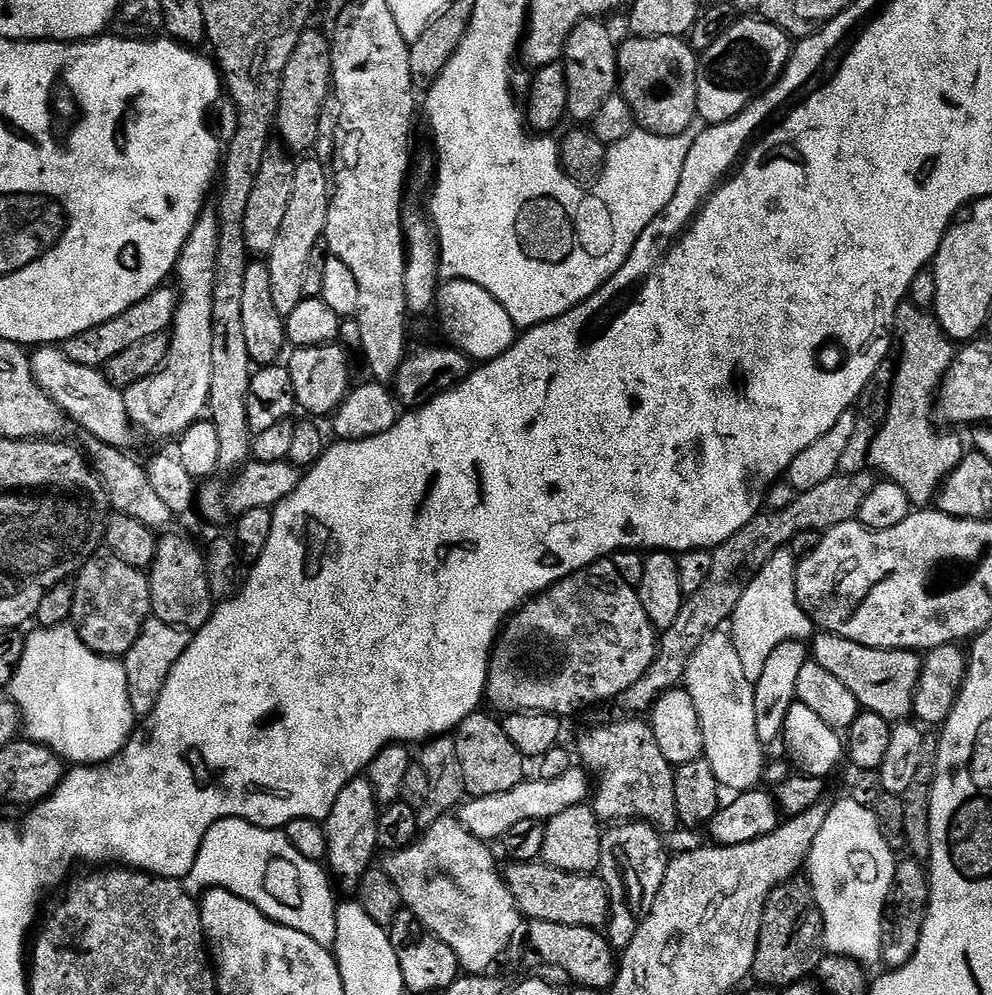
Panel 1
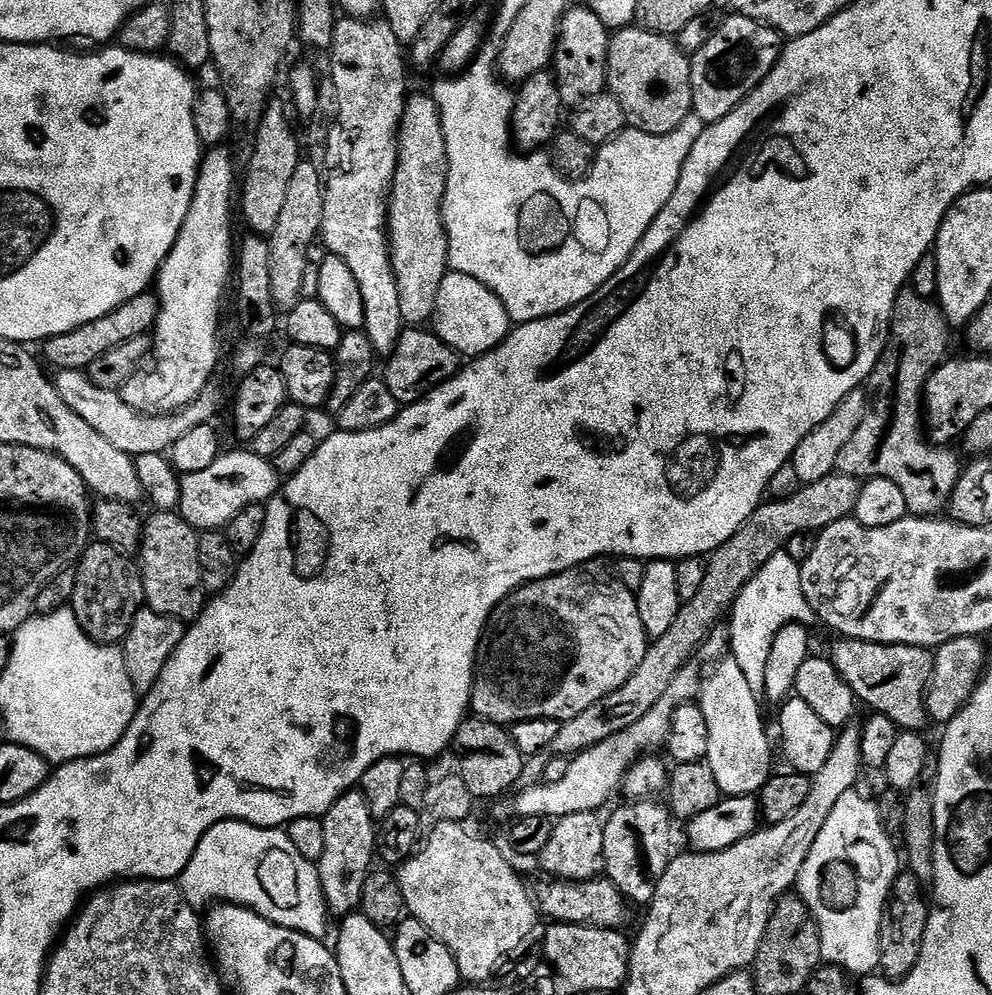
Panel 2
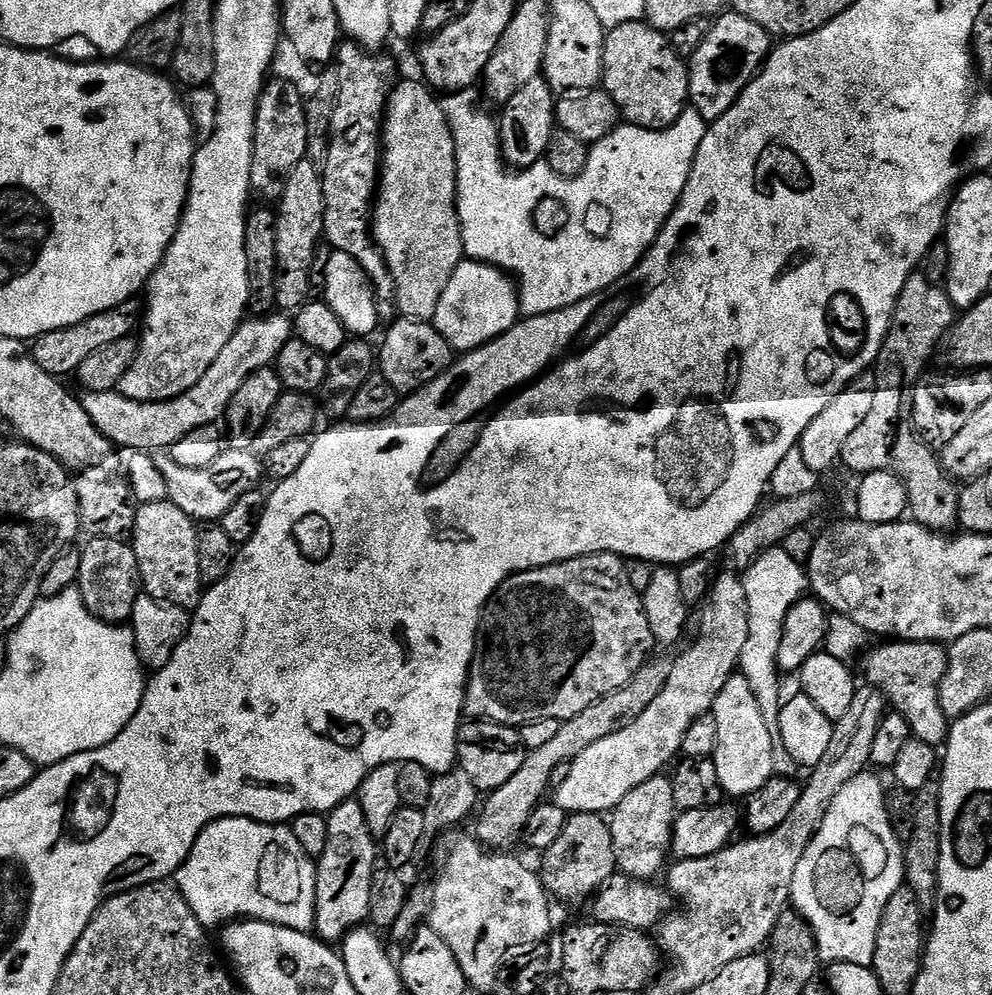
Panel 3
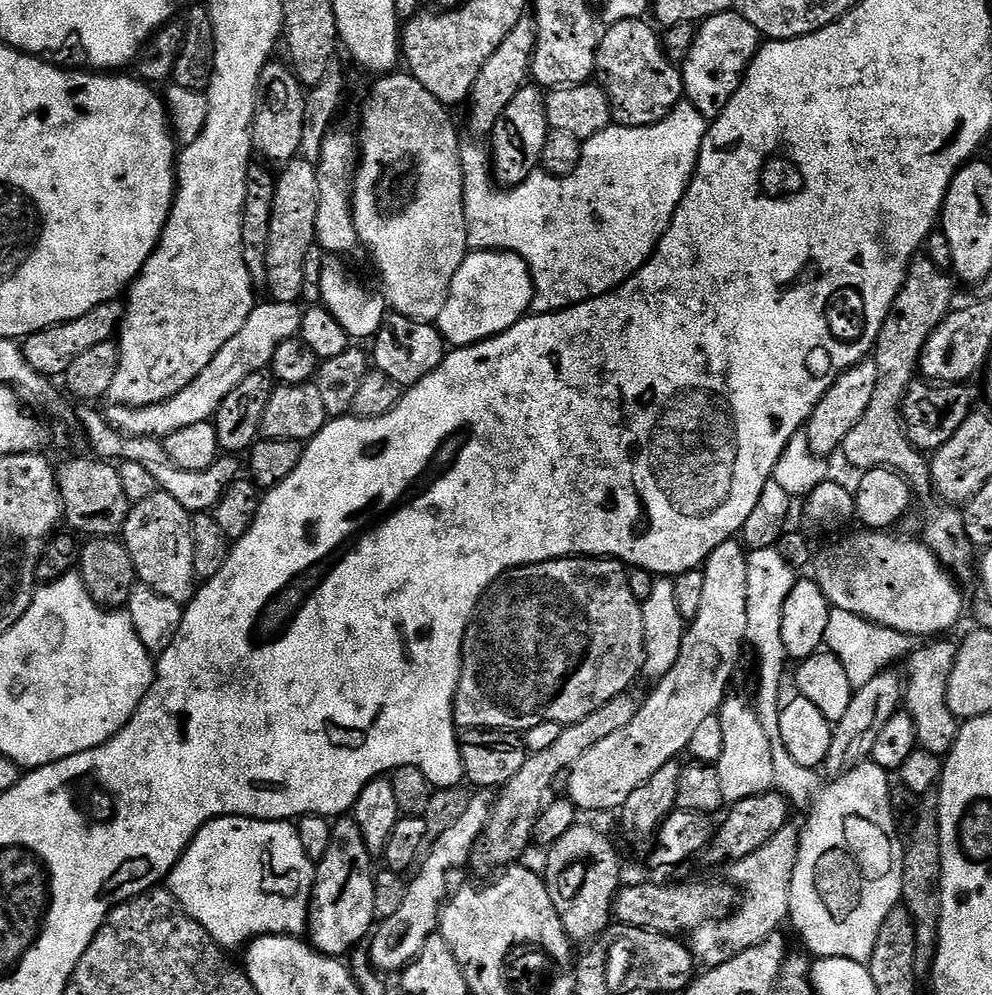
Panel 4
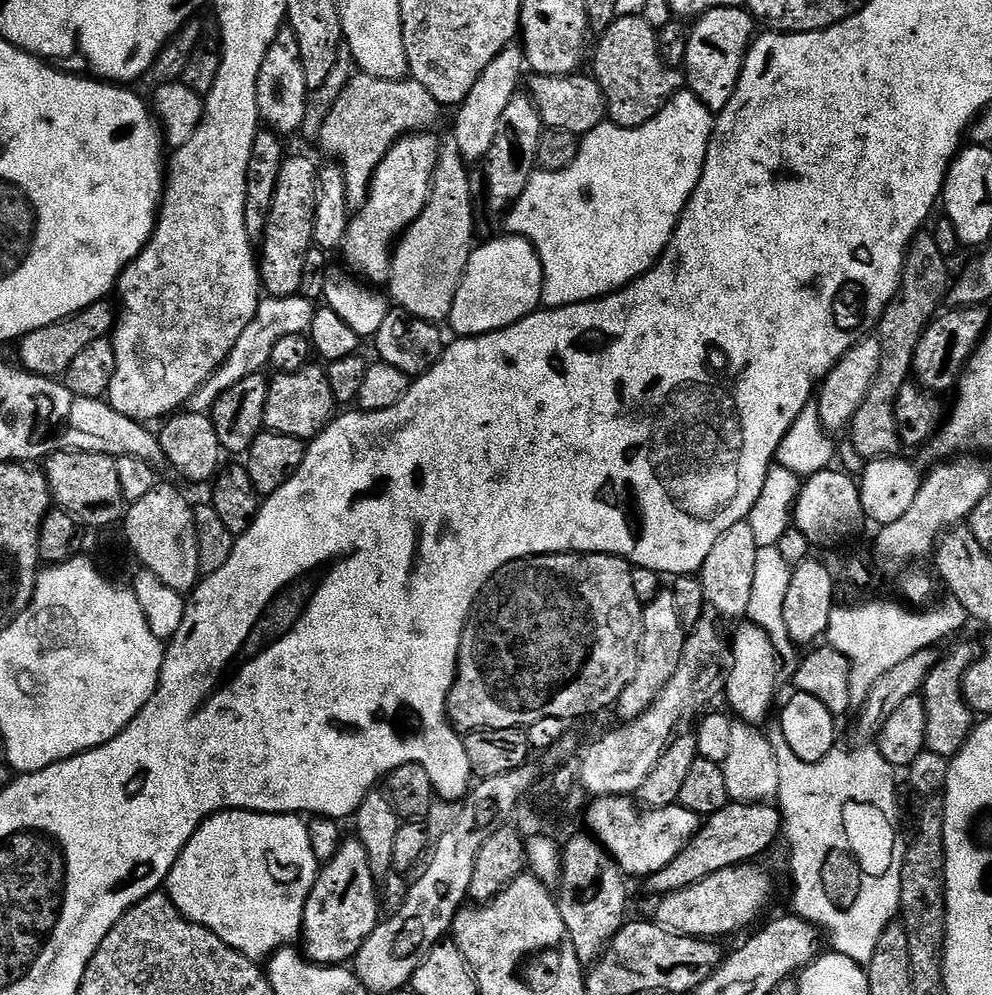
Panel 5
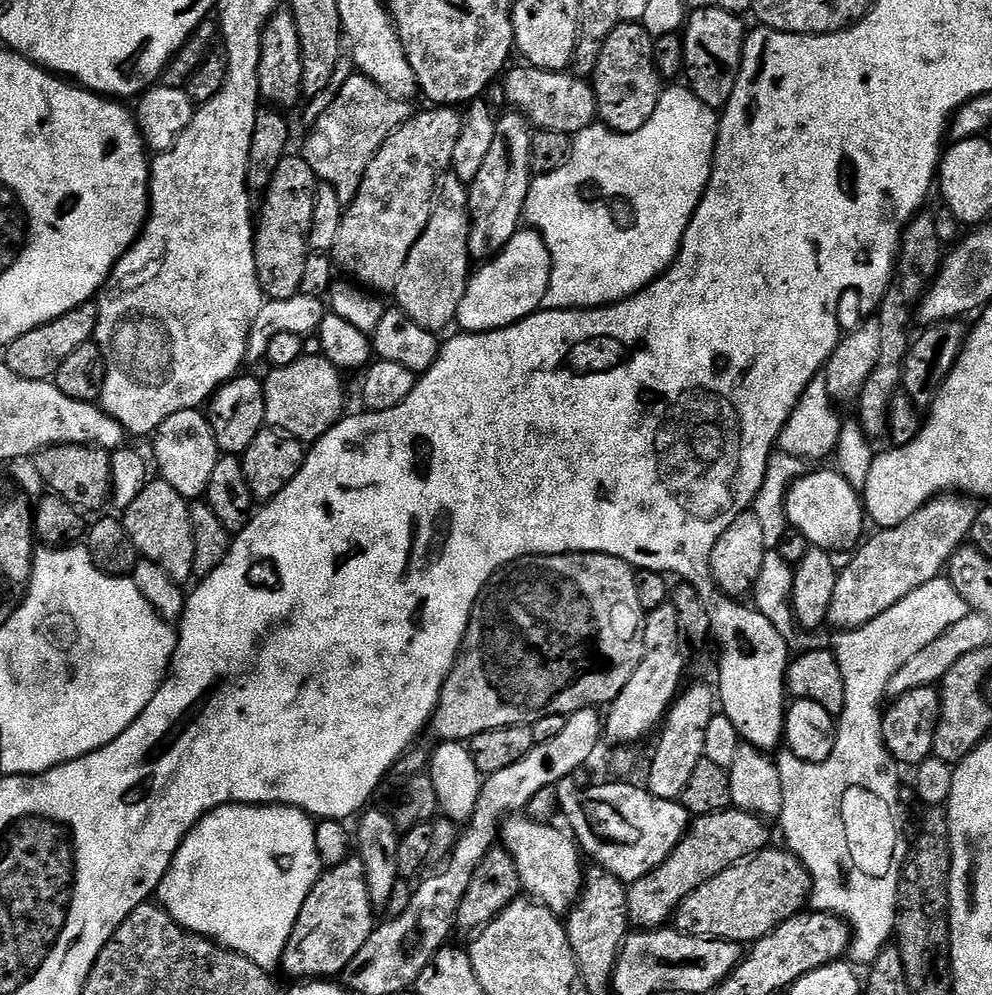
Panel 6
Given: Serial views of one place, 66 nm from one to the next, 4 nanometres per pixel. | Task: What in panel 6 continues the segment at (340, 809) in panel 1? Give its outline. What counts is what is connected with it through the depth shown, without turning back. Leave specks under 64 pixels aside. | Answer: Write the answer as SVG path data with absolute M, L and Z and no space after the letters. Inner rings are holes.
M358 858L327 869L310 890L298 922L284 947L282 969L292 978L336 978L366 946L374 927L374 909L366 886L366 870Z

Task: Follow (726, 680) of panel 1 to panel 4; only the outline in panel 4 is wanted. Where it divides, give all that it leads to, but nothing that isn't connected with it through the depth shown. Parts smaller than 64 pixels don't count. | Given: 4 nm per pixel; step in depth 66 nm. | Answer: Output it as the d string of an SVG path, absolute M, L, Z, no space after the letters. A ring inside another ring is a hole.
M729 695L720 707L722 722L722 758L714 767L718 770L718 779L722 781L722 794L729 805L737 804L751 796L757 796L773 787L774 758L770 758L770 741L755 707L740 696Z

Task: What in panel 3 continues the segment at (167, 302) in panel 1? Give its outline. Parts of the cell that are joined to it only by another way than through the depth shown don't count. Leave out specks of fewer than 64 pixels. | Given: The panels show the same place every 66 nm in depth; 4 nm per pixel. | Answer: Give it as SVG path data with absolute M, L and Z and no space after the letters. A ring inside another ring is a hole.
M136 298L127 300L110 310L102 310L69 328L50 330L46 334L37 336L30 344L34 362L38 362L38 366L42 366L46 374L57 378L71 377L78 370L78 366L82 366L82 362L90 358L90 354L102 350L102 346L110 346L110 342L122 342L122 338L132 336L141 327L142 304L138 301L139 299Z

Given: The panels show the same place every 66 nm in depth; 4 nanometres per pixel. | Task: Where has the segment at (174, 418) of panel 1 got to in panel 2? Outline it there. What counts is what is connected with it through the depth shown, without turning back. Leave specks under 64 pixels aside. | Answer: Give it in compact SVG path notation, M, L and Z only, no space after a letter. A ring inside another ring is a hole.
M216 146L211 150L203 153L200 161L200 173L198 174L198 182L194 188L194 198L190 204L190 214L186 216L186 222L182 224L182 230L178 236L178 242L174 244L170 250L170 254L162 262L160 274L154 281L154 291L160 298L160 314L156 319L154 329L154 347L150 357L151 364L149 370L141 370L138 374L134 374L134 378L130 378L130 382L126 382L126 386L121 388L119 393L122 399L127 402L130 407L139 412L144 412L147 416L165 416L167 412L177 412L180 408L187 406L194 398L198 398L198 394L202 389L209 387L212 371L216 368L216 363L220 360L220 315L224 312L224 295L229 295L230 285L234 280L234 240L232 244L232 212L234 216L234 201L238 196L238 172L236 176L236 164L232 161L232 156L227 152L227 147Z

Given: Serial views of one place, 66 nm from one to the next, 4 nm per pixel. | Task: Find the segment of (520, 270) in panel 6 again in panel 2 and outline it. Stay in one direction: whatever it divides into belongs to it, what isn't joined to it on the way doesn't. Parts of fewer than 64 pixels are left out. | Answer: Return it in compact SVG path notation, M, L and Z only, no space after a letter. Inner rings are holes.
M449 271L447 276L442 278L442 286L438 286L438 302L434 306L434 314L430 321L438 338L442 338L456 352L464 358L475 358L484 356L490 350L494 350L507 340L508 333L513 327L513 322L508 317L507 306L478 278L470 274Z

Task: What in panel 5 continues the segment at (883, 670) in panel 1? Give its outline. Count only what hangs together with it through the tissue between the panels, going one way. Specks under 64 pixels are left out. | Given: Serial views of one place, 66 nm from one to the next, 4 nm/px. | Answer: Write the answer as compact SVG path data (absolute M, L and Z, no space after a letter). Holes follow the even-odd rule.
M956 644L930 670L922 689L922 699L926 706L926 748L927 751L947 756L957 756L968 741L974 727L974 713L964 700L964 675L970 670L974 651L968 644Z

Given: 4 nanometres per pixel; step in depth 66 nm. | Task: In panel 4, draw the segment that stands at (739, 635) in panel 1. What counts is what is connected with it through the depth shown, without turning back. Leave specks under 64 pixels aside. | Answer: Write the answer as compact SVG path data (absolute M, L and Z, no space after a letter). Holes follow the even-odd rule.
M775 547L753 549L748 555L747 572L747 643L756 650L760 678L754 707L762 722L762 730L766 730L766 738L770 741L770 758L774 758L772 782L775 791L787 796L793 805L804 804L816 788L817 773L813 769L798 766L798 762L790 758L790 750L786 750L781 728L782 686L786 666L790 664L782 643L782 606L793 589L796 572Z

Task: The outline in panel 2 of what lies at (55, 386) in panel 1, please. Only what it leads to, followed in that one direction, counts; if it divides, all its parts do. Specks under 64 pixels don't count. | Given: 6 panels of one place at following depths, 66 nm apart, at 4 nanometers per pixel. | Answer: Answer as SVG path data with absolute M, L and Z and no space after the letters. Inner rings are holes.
M57 371L55 375L54 383L58 394L62 394L62 402L66 402L66 406L70 406L74 414L86 418L86 422L90 422L90 426L94 426L94 430L98 430L98 434L107 438L117 450L122 450L122 454L130 454L134 458L142 454L167 453L174 446L174 442L178 442L178 438L183 438L198 426L213 423L217 419L215 416L220 412L220 392L215 386L202 389L198 398L194 398L177 412L167 412L165 416L147 416L144 412L130 407L119 392L94 386L87 371Z

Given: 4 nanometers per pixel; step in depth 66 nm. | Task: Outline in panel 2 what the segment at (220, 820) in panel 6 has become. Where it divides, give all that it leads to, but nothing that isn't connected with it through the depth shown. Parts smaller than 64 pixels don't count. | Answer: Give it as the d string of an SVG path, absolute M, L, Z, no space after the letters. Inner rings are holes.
M225 820L211 825L207 834L199 840L194 857L187 864L184 875L179 877L178 883L180 891L197 910L203 909L203 904L231 902L251 908L278 926L313 936L318 941L323 941L324 935L328 932L330 913L324 900L317 865L302 858L302 854L298 854L294 842L290 842L287 831L284 830L256 827L241 820Z

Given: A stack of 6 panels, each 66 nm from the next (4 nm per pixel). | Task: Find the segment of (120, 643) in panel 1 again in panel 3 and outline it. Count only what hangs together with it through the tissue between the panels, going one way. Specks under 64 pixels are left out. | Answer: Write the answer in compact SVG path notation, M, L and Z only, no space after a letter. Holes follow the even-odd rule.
M93 536L87 541L89 544L80 552L80 569L76 584L80 589L80 597L86 606L86 610L94 618L101 620L103 624L124 626L132 619L134 602L142 594L140 571L138 570L138 558L134 558L134 550L127 539L102 538Z

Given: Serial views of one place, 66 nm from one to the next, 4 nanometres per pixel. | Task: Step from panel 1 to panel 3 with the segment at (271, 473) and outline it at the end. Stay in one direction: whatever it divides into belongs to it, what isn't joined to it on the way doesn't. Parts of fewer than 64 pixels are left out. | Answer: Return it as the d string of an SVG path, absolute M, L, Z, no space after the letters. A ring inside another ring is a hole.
M244 446L229 447L222 454L218 454L215 462L210 462L210 466L187 467L174 462L171 451L161 450L155 453L156 465L162 473L162 478L166 478L166 490L168 499L182 514L186 514L197 522L218 522L246 494L250 489L257 487L262 480L262 460L255 451Z

